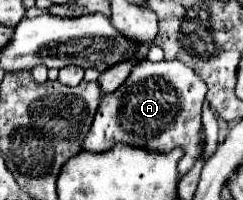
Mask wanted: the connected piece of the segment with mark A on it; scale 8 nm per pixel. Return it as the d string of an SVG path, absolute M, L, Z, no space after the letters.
M140 61L134 71L130 71L126 83L104 95L94 117L92 129L86 135L84 149L90 153L102 153L112 149L116 143L144 147L148 151L168 153L174 147L182 147L188 159L178 165L180 175L194 167L198 155L202 155L202 105L206 97L206 83L184 63L178 61Z

